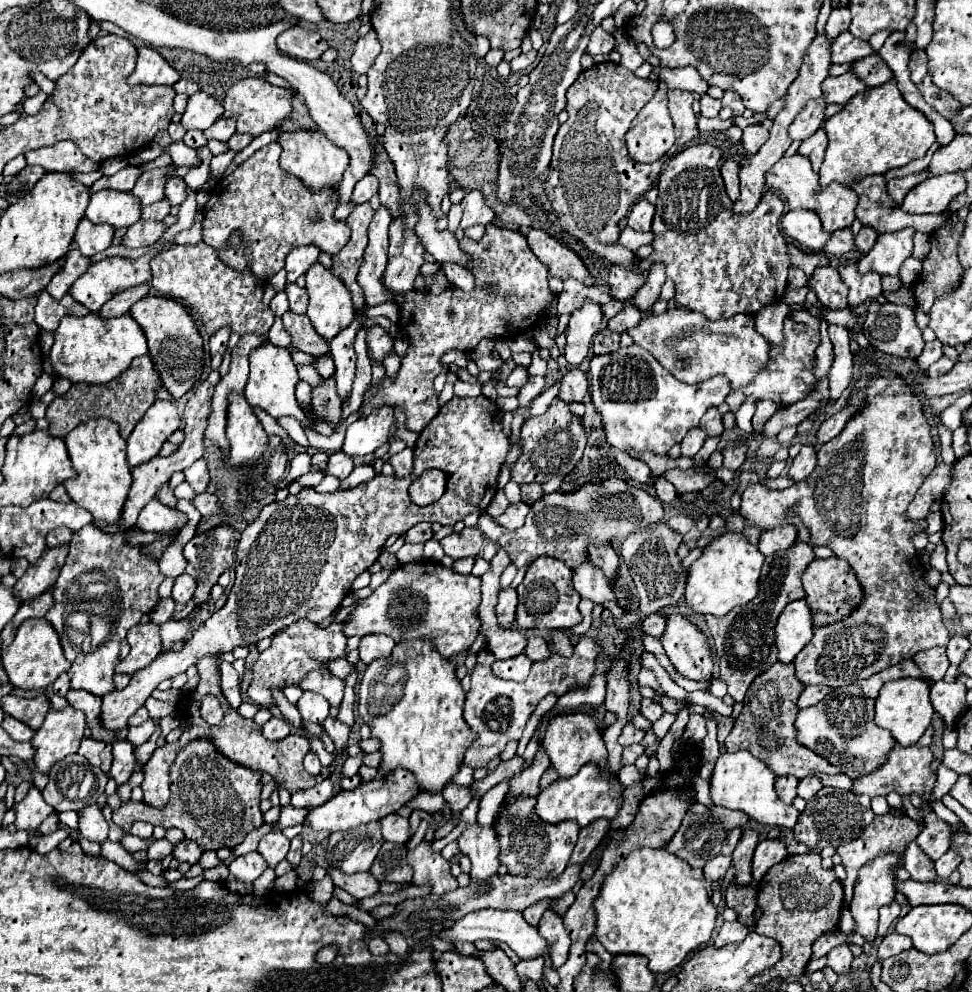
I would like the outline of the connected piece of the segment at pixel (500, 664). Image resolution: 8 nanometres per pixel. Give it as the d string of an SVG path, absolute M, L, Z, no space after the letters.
M519 654L517 658L509 658L509 660L497 660L491 666L497 678L515 680L515 682L523 682L529 676L529 668L531 668L531 660L525 654Z

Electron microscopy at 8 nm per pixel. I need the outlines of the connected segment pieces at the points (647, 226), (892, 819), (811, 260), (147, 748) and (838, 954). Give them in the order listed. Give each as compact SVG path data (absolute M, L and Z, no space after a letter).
M639 198L629 216L627 216L627 224L633 228L633 230L639 230L639 232L651 232L651 222L653 222L653 216L655 216L655 206L649 204L645 198Z
M875 816L875 820L863 830L863 834L849 844L843 844L837 848L837 854L843 860L846 879L842 881L844 891L844 901L849 904L853 898L854 884L859 874L859 868L865 866L869 860L873 860L877 854L897 854L897 856L905 856L905 850L909 846L909 842L913 842L919 834L919 826L915 824L915 820L911 820L909 816Z
M789 244L789 246L787 246L787 254L789 254L791 264L797 266L797 268L803 268L803 272L805 272L807 276L811 276L817 266L827 266L827 264L829 264L829 260L827 260L825 254L803 252L803 250L799 250L795 244Z
M157 725L155 732L151 735L149 740L144 744L140 745L139 747L135 748L134 752L136 757L136 765L134 772L140 770L151 758L153 752L157 748L156 742L160 734L161 734L161 729L159 725Z
M839 944L827 954L827 966L833 968L837 974L847 972L851 968L851 962L853 962L853 954L847 944Z

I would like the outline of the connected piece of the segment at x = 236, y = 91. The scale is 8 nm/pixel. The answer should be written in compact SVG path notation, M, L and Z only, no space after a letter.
M243 78L237 80L229 90L223 100L223 116L233 118L237 122L237 132L247 132L251 136L259 136L263 132L275 130L285 118L289 118L293 106L293 92L287 88L271 86L263 78Z

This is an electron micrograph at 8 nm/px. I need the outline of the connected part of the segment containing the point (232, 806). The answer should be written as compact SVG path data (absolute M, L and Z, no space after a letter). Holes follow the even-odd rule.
M199 738L197 742L185 746L171 766L171 800L165 808L153 808L149 804L131 800L127 804L121 804L121 808L113 812L113 822L119 824L125 832L129 832L131 824L136 821L165 828L175 826L185 832L185 838L197 842L203 850L219 850L223 846L235 848L251 830L263 824L263 814L259 810L259 778L261 772L253 772L227 760L215 750L209 740ZM163 810L171 812L171 822L163 820Z

